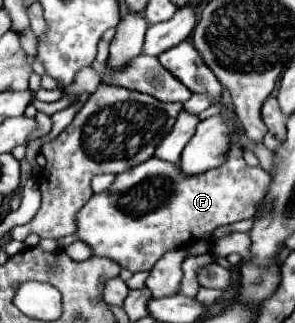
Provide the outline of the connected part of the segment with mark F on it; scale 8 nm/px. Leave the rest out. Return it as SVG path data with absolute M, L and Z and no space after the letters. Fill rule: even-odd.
M232 146L226 154L226 162L214 170L208 170L198 176L182 178L178 174L178 164L168 164L158 158L150 158L138 168L132 168L130 172L122 172L116 176L114 186L110 186L106 192L94 194L88 204L78 212L78 238L92 246L94 256L106 256L116 260L122 268L128 268L130 272L142 272L150 270L164 252L170 248L182 248L190 246L198 238L214 232L220 226L228 226L238 220L248 220L254 216L254 206L262 200L270 186L270 174L262 170L260 166L252 168L242 158L242 148Z

